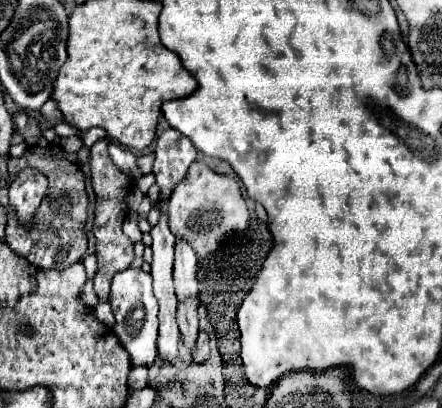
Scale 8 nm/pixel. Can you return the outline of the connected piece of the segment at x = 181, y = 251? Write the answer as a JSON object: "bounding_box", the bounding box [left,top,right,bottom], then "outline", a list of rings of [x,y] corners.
{"bounding_box":[173,240,199,302],"outline":[[[181,240],[175,244],[175,268],[173,268],[175,292],[179,302],[189,298],[199,300],[199,282],[197,282],[197,258],[193,248]]]}

